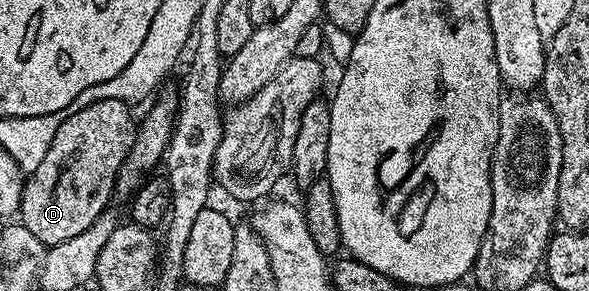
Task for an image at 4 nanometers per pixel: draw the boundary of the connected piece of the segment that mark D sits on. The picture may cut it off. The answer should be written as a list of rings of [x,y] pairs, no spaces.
[[[103,99],[91,103],[71,115],[55,131],[43,163],[28,174],[21,196],[19,223],[45,246],[58,245],[66,239],[75,239],[114,200],[116,176],[135,142],[138,122],[128,104],[119,99]]]

